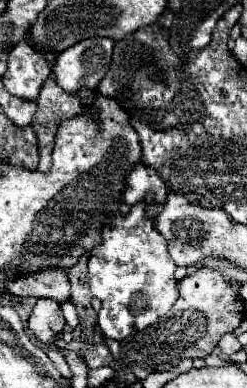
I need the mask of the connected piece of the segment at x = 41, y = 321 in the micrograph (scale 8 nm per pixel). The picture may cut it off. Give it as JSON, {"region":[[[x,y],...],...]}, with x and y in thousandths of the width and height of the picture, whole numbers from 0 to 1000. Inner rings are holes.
{"region":[[[190,768],[150,773],[109,840],[158,881],[215,887],[231,876],[231,861],[255,856],[263,845],[247,789],[223,773],[190,773]]]}

